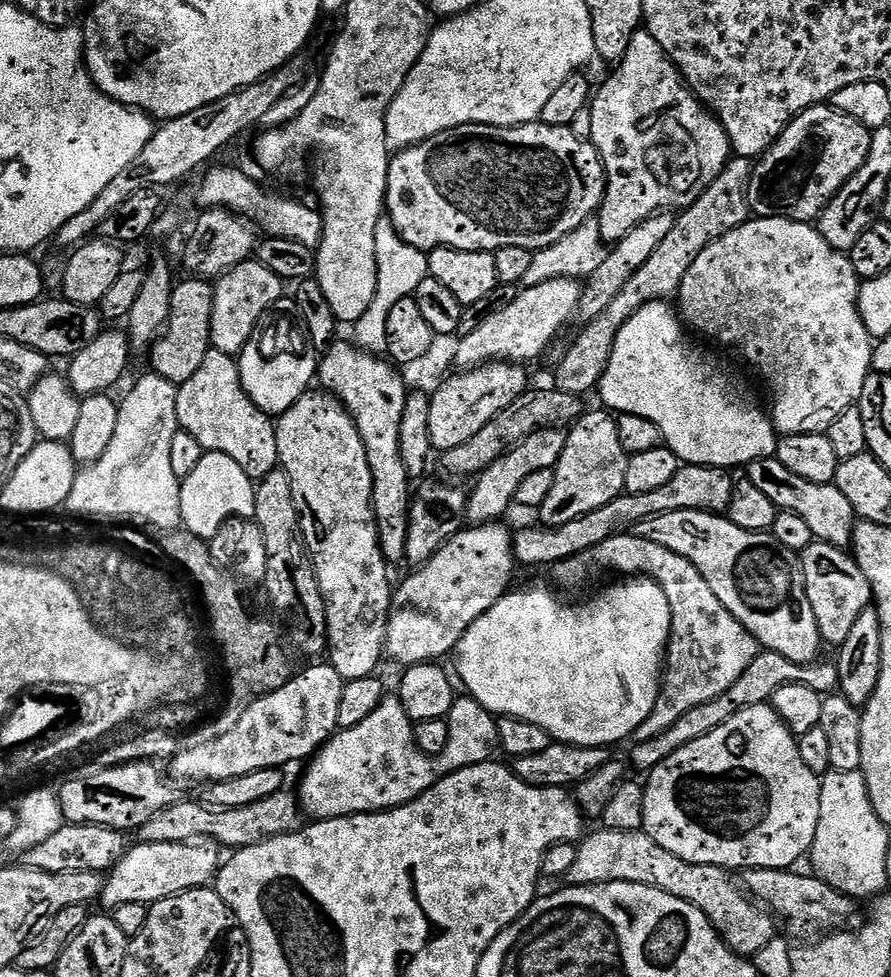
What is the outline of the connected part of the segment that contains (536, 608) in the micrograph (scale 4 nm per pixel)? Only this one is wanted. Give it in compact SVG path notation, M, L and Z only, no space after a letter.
M628 578L623 582L625 584L616 584L613 588L608 588L605 592L600 592L597 594L593 600L588 600L585 604L563 604L558 597L552 592L547 592L544 588L524 588L521 592L516 592L517 590L509 591L507 596L503 596L497 604L490 610L486 610L486 614L482 614L482 618L478 618L472 625L466 630L466 634L462 639L456 644L454 649L454 657L456 656L456 672L455 675L458 677L460 675L460 680L462 683L468 687L468 692L475 703L480 704L488 712L495 714L497 717L502 716L513 716L518 718L522 722L534 722L534 726L542 726L542 730L546 730L546 734L550 734L553 741L562 744L577 744L578 746L613 746L619 740L624 740L629 736L629 738L635 737L638 726L642 726L642 722L646 722L646 718L654 710L656 705L656 699L660 697L660 686L662 683L662 673L666 667L666 653L668 650L668 639L672 637L672 615L670 614L670 602L666 598L666 594L662 590L662 586L655 583L651 579L645 578Z

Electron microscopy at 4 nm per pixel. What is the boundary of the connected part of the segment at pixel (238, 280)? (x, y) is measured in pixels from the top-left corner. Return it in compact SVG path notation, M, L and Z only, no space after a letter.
M256 258L239 264L224 276L219 277L214 284L214 314L210 318L210 334L212 347L217 348L222 354L239 357L240 351L252 336L253 330L259 324L262 314L266 314L280 300L286 288L282 281Z

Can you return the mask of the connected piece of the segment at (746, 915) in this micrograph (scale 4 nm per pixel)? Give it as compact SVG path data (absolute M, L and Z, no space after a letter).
M601 827L599 831L589 831L579 841L578 858L574 858L574 866L570 866L566 877L569 885L634 882L674 894L674 898L682 898L698 906L698 910L706 914L714 930L737 956L755 957L766 942L777 939L778 924L771 911L754 902L753 897L738 883L737 877L736 880L732 877L735 875L729 869L686 862L678 858L678 854L662 850L662 846L658 846L658 842L642 830L623 832Z

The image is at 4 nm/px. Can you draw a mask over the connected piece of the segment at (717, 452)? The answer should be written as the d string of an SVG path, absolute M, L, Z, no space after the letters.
M671 303L642 306L642 310L633 314L622 330L618 330L618 338L614 338L610 362L598 385L600 400L605 404L601 405L616 414L638 414L638 418L654 422L663 443L684 464L709 464L733 470L739 464L747 466L755 460L775 456L778 433L769 413L760 409L759 402L714 357L707 356L698 345L692 344L691 338Z

